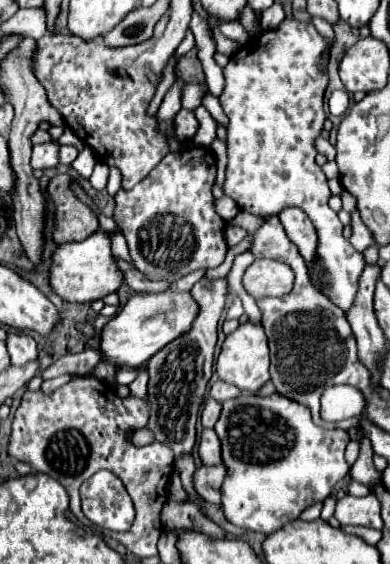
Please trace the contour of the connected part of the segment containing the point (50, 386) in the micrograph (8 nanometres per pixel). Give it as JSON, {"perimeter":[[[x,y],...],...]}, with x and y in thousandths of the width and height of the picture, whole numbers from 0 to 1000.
{"perimeter":[[[154,665],[154,668],[144,668],[144,672],[123,672],[123,676],[113,676],[108,679],[108,697],[113,700],[128,700],[128,697],[138,697],[144,690],[154,690],[159,683],[169,683],[174,676],[185,676],[185,672],[195,672],[195,668],[205,668],[205,665]]]}

